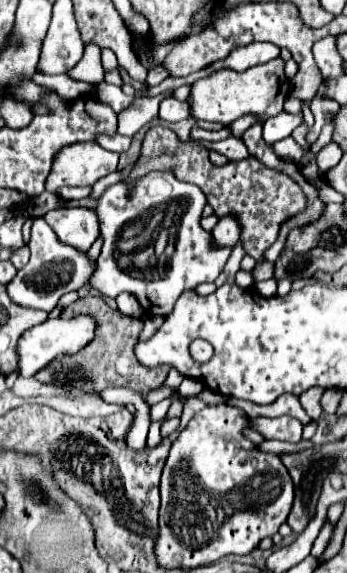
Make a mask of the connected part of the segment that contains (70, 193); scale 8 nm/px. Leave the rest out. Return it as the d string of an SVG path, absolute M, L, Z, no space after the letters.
M86 186L86 188L62 188L62 192L58 192L58 196L64 200L80 200L80 198L90 196L90 192L92 192L90 186Z

